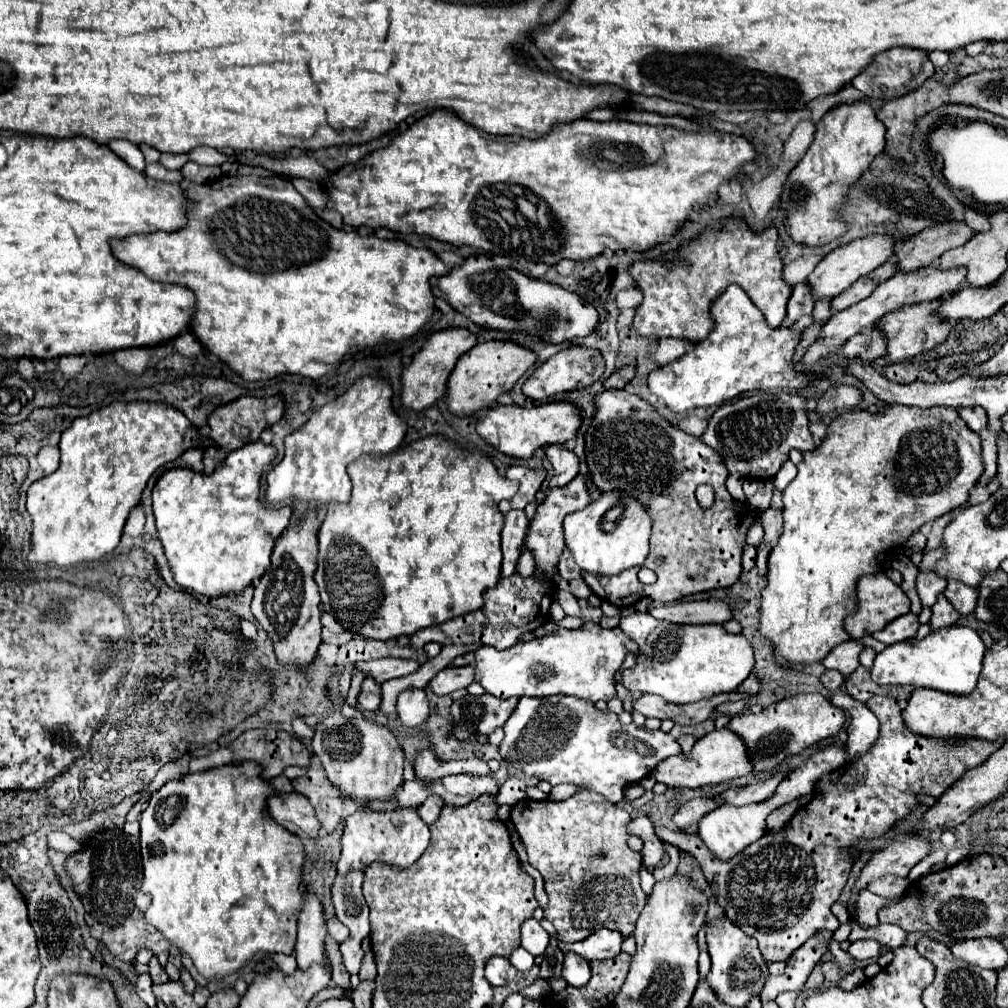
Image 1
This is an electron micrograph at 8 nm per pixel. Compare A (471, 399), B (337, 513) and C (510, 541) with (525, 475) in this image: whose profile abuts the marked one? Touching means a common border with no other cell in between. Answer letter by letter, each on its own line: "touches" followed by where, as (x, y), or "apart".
A: apart
B: touches (510, 497)
C: touches (512, 509)

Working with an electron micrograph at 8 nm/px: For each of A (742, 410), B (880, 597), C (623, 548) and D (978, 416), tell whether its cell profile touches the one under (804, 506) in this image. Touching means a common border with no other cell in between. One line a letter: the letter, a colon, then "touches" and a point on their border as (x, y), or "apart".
A: touches (809, 450)
B: touches (855, 603)
C: apart
D: touches (965, 422)

